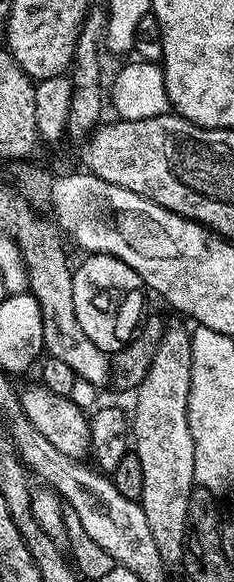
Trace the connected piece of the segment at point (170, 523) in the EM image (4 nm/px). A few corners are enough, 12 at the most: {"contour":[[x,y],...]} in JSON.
{"contour":[[167,328],[138,386],[141,507],[167,562],[186,556],[194,480],[190,333]]}

